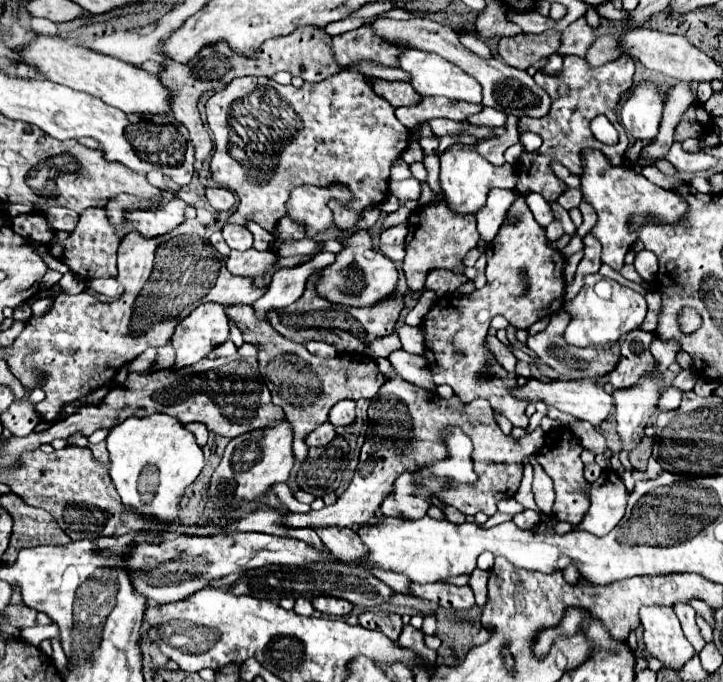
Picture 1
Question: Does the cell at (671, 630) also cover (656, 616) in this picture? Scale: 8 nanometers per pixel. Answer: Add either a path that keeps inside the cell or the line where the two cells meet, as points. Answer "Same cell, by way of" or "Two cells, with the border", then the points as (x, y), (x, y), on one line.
Same cell, by way of (662, 626)

